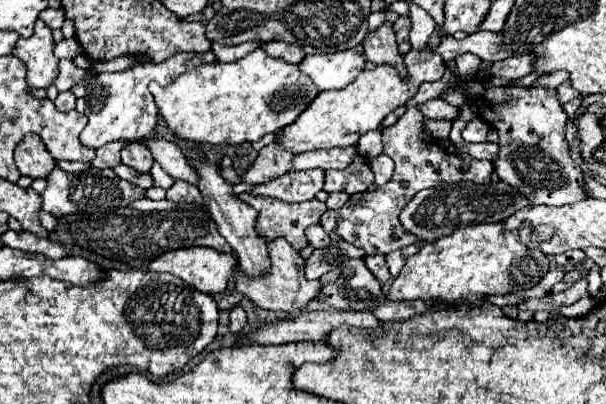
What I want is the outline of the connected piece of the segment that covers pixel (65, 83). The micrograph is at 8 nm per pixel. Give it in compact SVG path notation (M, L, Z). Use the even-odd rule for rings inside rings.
M62 59L60 61L60 73L58 77L54 79L54 87L58 91L68 91L74 83L82 81L86 77L86 71L84 69L78 69L74 67L74 63L70 59Z

